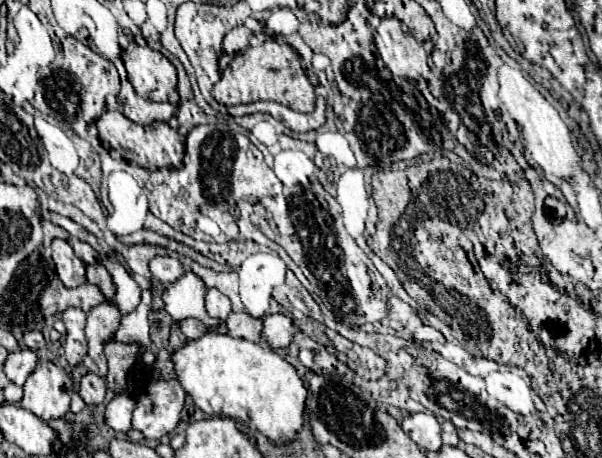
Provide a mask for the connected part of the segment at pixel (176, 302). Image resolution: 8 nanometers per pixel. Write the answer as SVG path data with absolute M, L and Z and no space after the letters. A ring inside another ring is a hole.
M186 271L174 283L168 283L164 287L164 291L162 291L164 309L174 321L194 317L194 319L200 319L208 327L208 331L226 333L228 331L226 323L220 319L212 319L206 313L206 307L204 307L206 291L208 289L206 289L204 281L198 275L194 275L192 271Z

